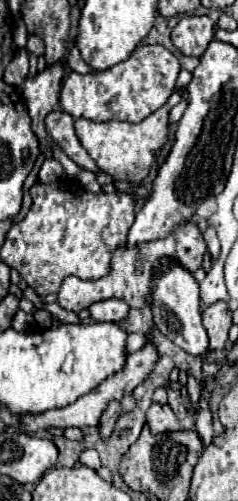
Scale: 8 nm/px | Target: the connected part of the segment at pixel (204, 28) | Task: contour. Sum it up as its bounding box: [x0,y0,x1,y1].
[171,16,215,56]

